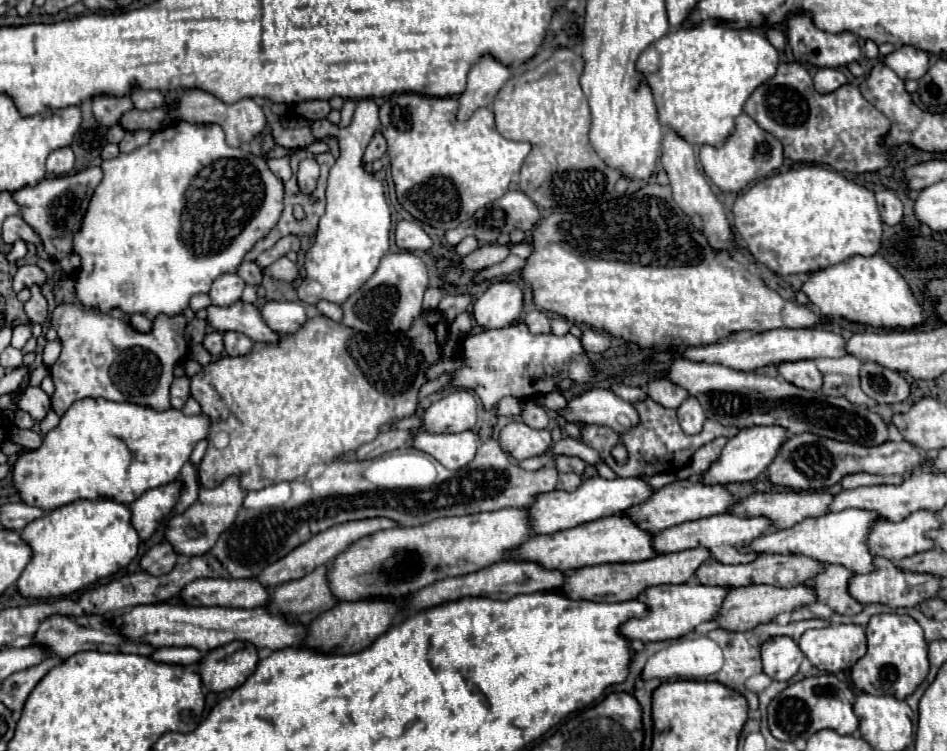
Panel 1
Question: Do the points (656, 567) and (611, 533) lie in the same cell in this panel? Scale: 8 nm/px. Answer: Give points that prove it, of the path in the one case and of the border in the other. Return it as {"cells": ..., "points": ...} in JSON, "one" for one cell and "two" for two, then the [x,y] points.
{"cells":"two","points":[[571,571],[599,564],[631,563],[650,560],[660,556],[660,554]]}

